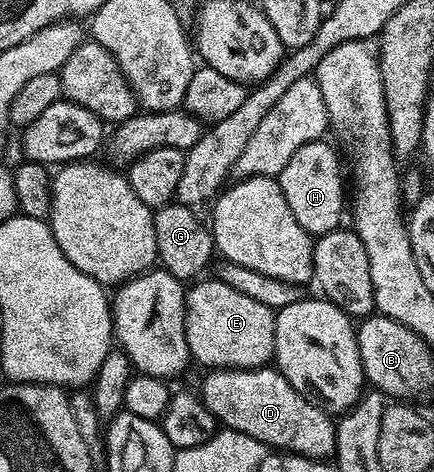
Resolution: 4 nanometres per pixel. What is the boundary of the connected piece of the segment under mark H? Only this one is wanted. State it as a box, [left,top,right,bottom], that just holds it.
[276,139,343,238]

